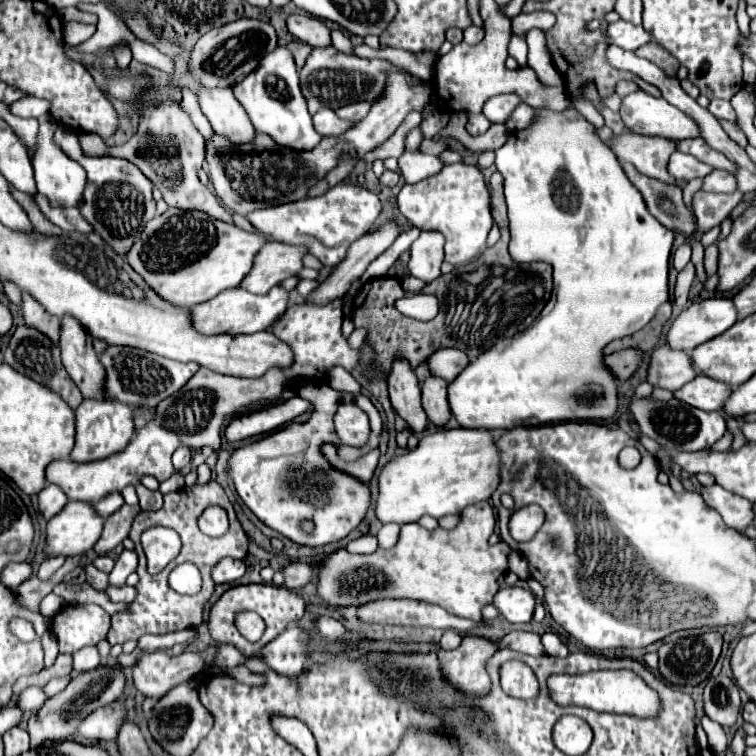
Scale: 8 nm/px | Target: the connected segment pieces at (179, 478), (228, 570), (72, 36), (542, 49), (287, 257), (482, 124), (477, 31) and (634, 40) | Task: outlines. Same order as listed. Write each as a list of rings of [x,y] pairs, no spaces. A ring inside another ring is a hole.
[[[175,471],[168,480],[159,484],[159,491],[164,495],[169,492],[180,490],[184,487],[185,477],[179,471]]]
[[[226,558],[220,560],[218,566],[212,572],[212,578],[216,584],[230,584],[230,582],[238,582],[246,572],[246,566],[242,560],[234,560],[234,558]]]
[[[66,22],[64,24],[64,42],[84,42],[84,40],[92,38],[94,32],[96,32],[96,26]]]
[[[540,28],[528,30],[526,42],[528,42],[528,66],[538,74],[538,78],[550,86],[563,85],[563,76],[552,62],[550,52],[546,48],[544,32]]]
[[[270,240],[266,242],[266,248],[258,254],[258,264],[254,266],[254,272],[246,276],[246,280],[240,284],[242,288],[266,296],[274,286],[282,284],[286,278],[296,276],[304,264],[304,256],[308,254],[306,246],[292,246],[284,242]]]
[[[478,114],[478,116],[470,116],[470,118],[468,118],[466,130],[468,130],[472,136],[478,136],[478,134],[484,134],[490,126],[492,126],[490,120],[486,120],[484,114]]]
[[[470,26],[464,30],[464,42],[466,44],[478,44],[484,38],[484,30],[478,26]]]
[[[624,20],[612,22],[606,32],[608,32],[610,44],[616,44],[624,50],[638,50],[642,44],[650,42],[650,36],[642,26],[634,26]]]

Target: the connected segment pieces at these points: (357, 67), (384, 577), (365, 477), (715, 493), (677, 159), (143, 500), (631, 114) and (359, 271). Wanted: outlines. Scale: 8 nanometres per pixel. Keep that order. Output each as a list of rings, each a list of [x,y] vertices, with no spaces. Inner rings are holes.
[[[332,46],[326,48],[314,48],[310,58],[306,60],[304,68],[300,70],[300,86],[308,102],[310,114],[318,112],[320,106],[328,106],[332,110],[338,110],[350,102],[376,102],[376,98],[382,98],[386,88],[386,78],[390,72],[406,72],[400,66],[394,66],[388,60],[380,58],[358,58],[354,54],[342,54],[336,52]]]
[[[478,502],[460,516],[462,520],[454,530],[426,530],[420,524],[404,524],[398,544],[390,550],[378,548],[368,556],[350,554],[348,550],[334,552],[322,564],[318,582],[320,596],[338,606],[360,606],[378,598],[430,600],[454,616],[482,620],[482,608],[492,602],[500,590],[498,578],[508,570],[506,554],[510,546],[504,542],[496,546],[488,544],[496,526],[494,508],[488,502]]]
[[[324,444],[322,450],[328,450],[328,456],[330,456],[330,460],[332,460],[332,464],[334,464],[336,470],[340,470],[340,472],[356,478],[356,480],[360,480],[362,484],[368,484],[370,482],[374,470],[378,466],[378,456],[380,456],[380,450],[372,450],[370,454],[366,454],[364,458],[360,458],[356,462],[342,462],[338,458],[336,448],[332,444]]]
[[[718,484],[702,488],[702,496],[704,496],[704,502],[710,508],[714,508],[730,528],[740,532],[752,524],[754,520],[752,502],[748,502],[746,498],[740,498]]]
[[[676,150],[670,156],[668,170],[678,180],[692,180],[692,178],[702,178],[702,174],[710,174],[714,168],[710,164],[700,162],[698,158],[694,158],[690,154],[684,154],[684,152]]]
[[[138,486],[136,492],[138,492],[138,498],[140,498],[140,508],[142,510],[148,512],[148,510],[158,510],[162,506],[162,494],[158,490],[152,492],[144,486]]]
[[[636,90],[622,98],[620,116],[628,130],[646,136],[662,138],[698,138],[700,128],[696,120],[670,106],[664,98],[654,98],[644,90]]]
[[[394,220],[394,222],[378,228],[374,234],[366,234],[360,240],[356,240],[348,250],[346,260],[342,260],[342,264],[338,264],[334,268],[332,276],[328,280],[324,280],[314,294],[308,296],[308,302],[326,304],[326,300],[330,300],[334,296],[344,296],[348,292],[350,284],[358,276],[364,274],[368,264],[372,260],[376,260],[398,238],[400,232],[402,232],[402,226]]]

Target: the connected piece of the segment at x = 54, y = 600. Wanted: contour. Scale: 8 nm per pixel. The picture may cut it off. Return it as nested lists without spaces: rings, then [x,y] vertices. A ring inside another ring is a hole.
[[[48,594],[48,596],[42,600],[42,604],[40,604],[40,612],[42,612],[44,616],[52,618],[52,616],[56,616],[64,606],[66,606],[66,602],[64,602],[60,596]]]

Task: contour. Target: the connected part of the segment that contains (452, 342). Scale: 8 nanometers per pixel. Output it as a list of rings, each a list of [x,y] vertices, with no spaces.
[[[494,172],[490,176],[490,206],[492,218],[500,226],[502,238],[472,264],[456,268],[456,276],[442,274],[434,284],[426,286],[428,294],[438,296],[440,312],[430,322],[420,322],[404,316],[396,310],[394,302],[404,296],[404,288],[398,278],[376,278],[362,286],[354,298],[354,324],[356,328],[368,328],[368,342],[378,352],[378,362],[384,366],[384,374],[390,372],[394,352],[400,352],[410,360],[412,368],[428,360],[438,348],[454,346],[462,348],[470,360],[476,360],[478,354],[488,350],[498,338],[514,336],[526,330],[546,306],[552,294],[552,266],[546,262],[520,264],[508,254],[508,216],[502,194],[502,176]]]

